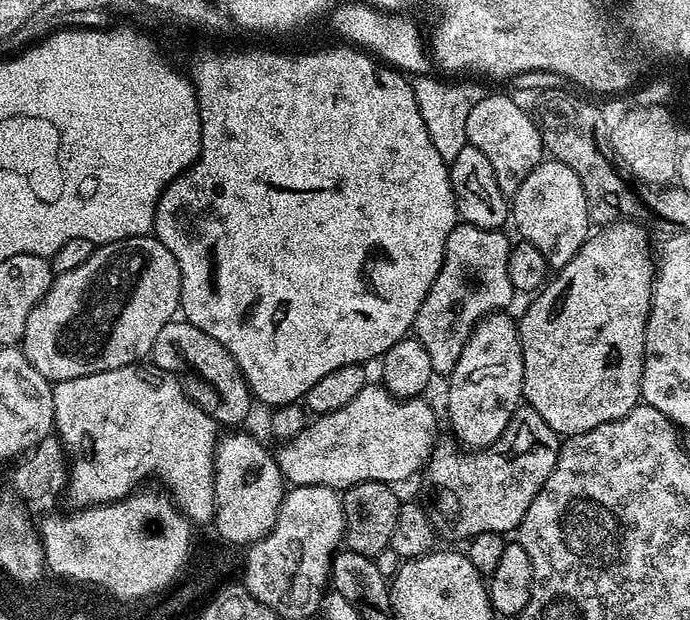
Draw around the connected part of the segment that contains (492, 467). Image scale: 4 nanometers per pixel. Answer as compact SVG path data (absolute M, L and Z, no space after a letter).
M521 406L516 409L506 430L502 430L502 434L493 444L479 450L464 450L466 452L461 456L456 452L446 453L440 460L444 469L436 480L435 515L438 517L439 535L453 536L456 540L467 542L483 532L515 533L526 510L530 510L530 502L534 502L534 498L550 478L561 443L561 437L557 436L556 431L542 418L542 414L538 414L533 408Z

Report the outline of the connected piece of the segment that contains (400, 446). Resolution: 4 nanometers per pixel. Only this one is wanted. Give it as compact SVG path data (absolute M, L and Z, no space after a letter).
M383 386L363 388L346 406L317 415L296 436L285 439L278 451L280 471L292 486L317 484L347 490L367 480L397 482L420 468L436 416L420 398L401 402Z

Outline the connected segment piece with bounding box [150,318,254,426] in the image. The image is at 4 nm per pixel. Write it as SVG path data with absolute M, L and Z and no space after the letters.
M169 319L168 324L158 330L158 338L154 338L150 353L150 360L153 360L151 363L162 371L171 373L177 371L179 364L189 368L192 373L189 374L187 383L196 384L200 380L201 386L208 391L195 393L194 399L201 408L210 413L217 425L242 423L252 412L254 397L240 367L236 365L235 358L217 340L210 338L210 334L198 330L198 326L177 320Z

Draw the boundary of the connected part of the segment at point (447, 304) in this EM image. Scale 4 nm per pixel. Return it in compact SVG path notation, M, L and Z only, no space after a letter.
M461 223L450 234L444 251L444 265L440 268L438 278L432 283L422 302L414 325L415 339L420 340L422 346L426 346L426 354L430 354L430 366L433 373L452 373L466 342L472 336L473 328L470 326L472 306L476 302L478 304L486 302L486 300L480 300L484 296L478 296L478 300L470 300L468 310L464 306L460 306L462 294L464 294L462 278L464 278L464 272L468 266L470 266L470 276L472 276L472 272L476 272L476 276L478 276L478 282L480 282L478 294L506 294L507 305L513 303L514 289L508 273L510 240L507 240L503 236L504 234L500 230L476 228L473 224L465 223Z

